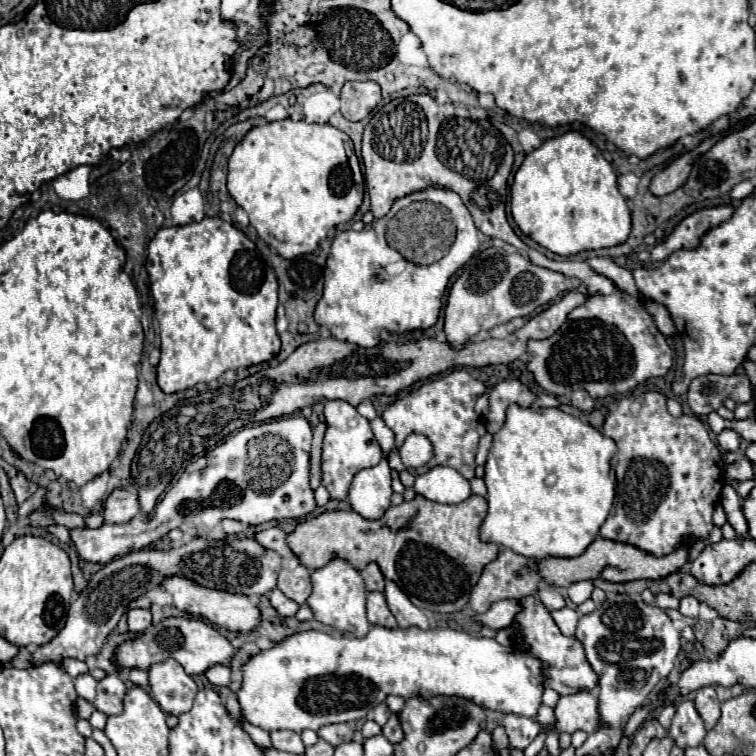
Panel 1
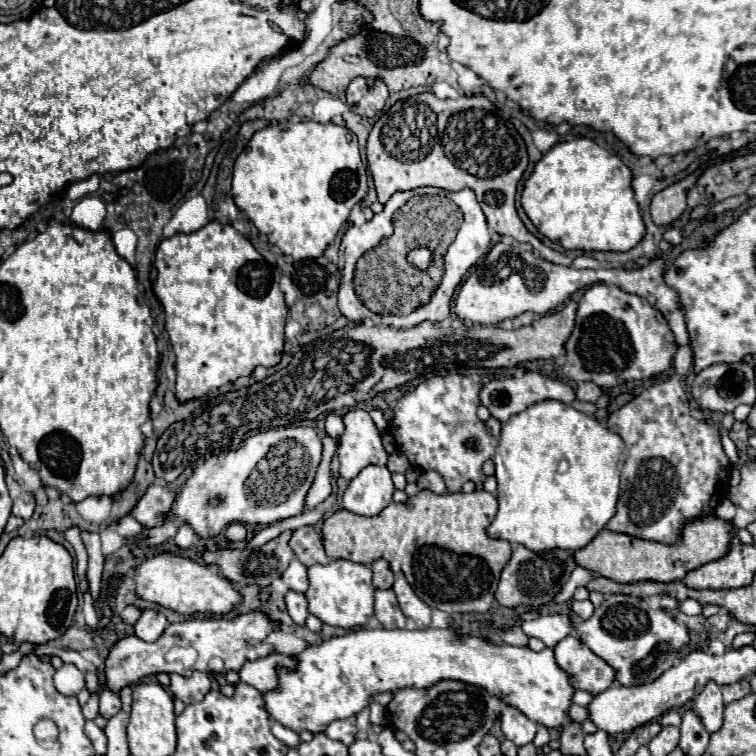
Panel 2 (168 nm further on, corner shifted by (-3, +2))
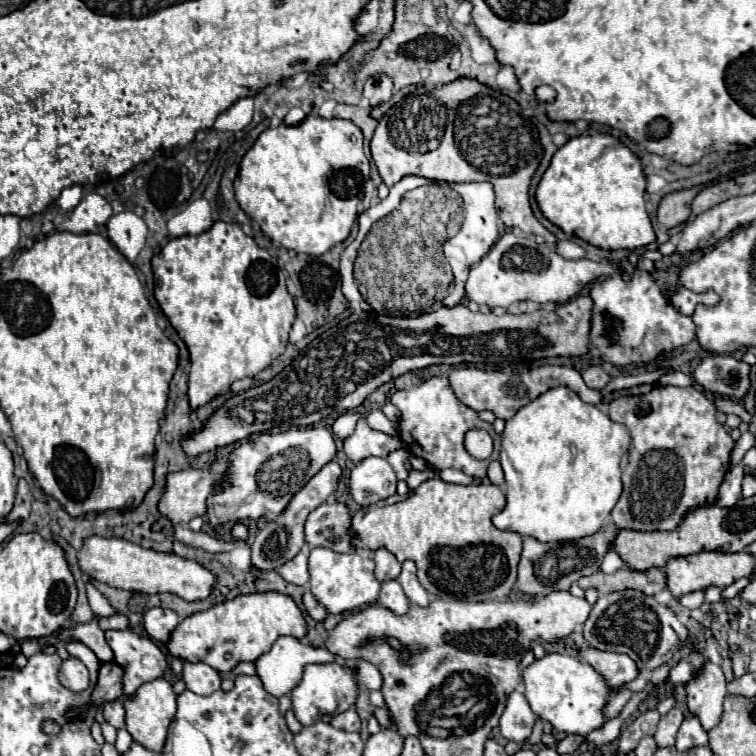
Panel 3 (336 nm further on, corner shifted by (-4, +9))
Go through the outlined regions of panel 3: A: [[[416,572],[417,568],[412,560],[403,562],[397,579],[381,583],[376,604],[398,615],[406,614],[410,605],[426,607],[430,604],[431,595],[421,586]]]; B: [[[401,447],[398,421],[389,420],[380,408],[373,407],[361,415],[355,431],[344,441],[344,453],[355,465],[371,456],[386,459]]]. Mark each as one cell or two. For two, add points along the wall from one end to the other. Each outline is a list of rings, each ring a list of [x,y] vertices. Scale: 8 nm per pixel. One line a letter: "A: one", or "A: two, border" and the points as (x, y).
A: two, border (396, 579), (404, 592), (410, 604)
B: two, border (365, 415), (367, 423), (374, 429), (389, 435), (397, 435)

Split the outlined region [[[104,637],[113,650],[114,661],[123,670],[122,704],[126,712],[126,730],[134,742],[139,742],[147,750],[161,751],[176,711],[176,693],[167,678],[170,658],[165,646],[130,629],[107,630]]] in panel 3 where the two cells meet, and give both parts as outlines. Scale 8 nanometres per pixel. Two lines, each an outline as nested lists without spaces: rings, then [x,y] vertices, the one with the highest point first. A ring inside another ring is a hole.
[[[130,629],[107,630],[104,631],[104,637],[107,645],[113,650],[114,661],[123,670],[122,697],[132,696],[137,688],[146,682],[153,682],[167,676],[170,658],[164,645],[155,642],[151,637],[147,638],[145,634],[140,636]]]
[[[164,676],[142,684],[132,696],[122,697],[122,704],[126,712],[126,730],[131,733],[133,741],[139,742],[149,751],[161,751],[165,747],[168,729],[176,711],[176,693],[169,678]]]

